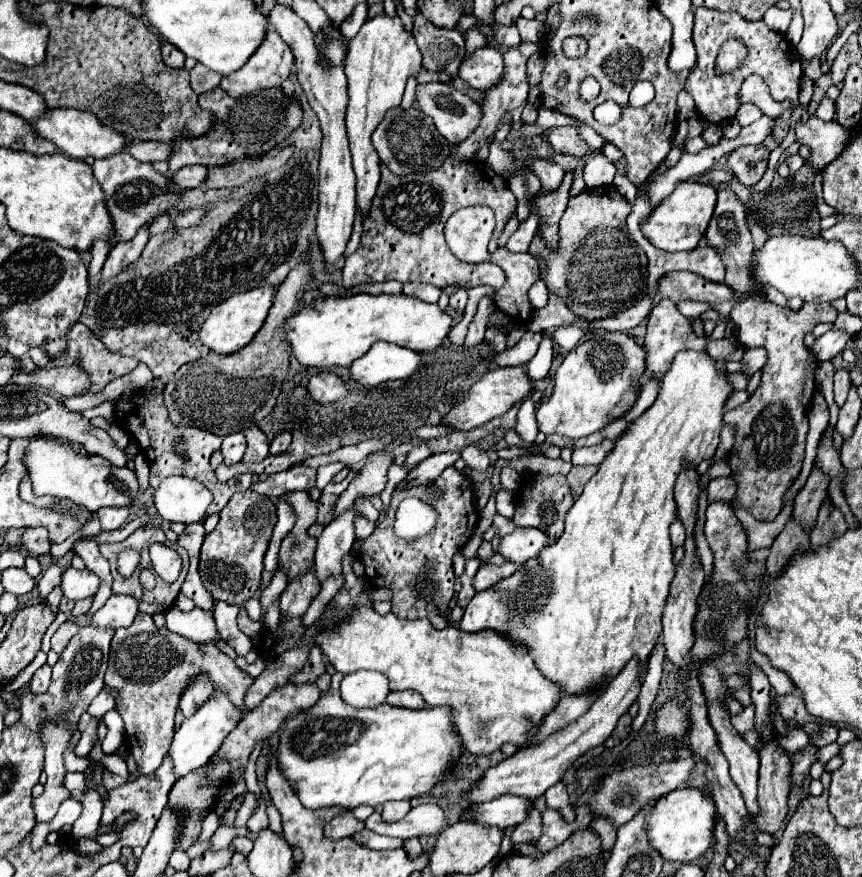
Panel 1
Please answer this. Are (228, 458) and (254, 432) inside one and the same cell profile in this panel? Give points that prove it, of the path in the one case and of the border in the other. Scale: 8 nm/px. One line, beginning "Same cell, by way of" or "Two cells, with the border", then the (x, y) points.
Two cells, with the border (241, 462), (241, 459), (243, 458), (245, 451), (247, 450), (247, 440), (244, 432)

